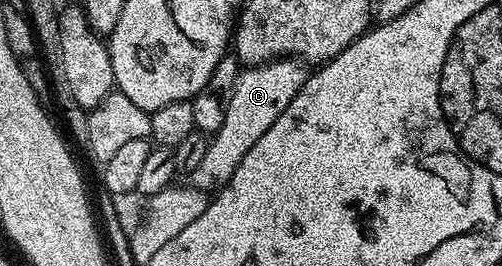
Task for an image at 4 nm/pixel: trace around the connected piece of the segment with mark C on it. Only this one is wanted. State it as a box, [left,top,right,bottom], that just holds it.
[209,60,306,192]

